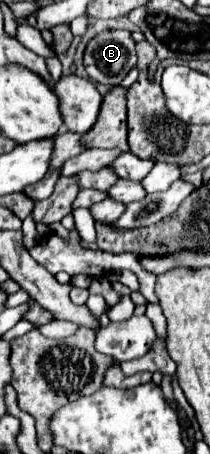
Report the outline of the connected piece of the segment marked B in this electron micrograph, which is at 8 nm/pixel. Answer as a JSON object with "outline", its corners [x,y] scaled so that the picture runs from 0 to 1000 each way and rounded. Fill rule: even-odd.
{"outline":[[[614,66],[481,70],[405,110],[405,154],[424,172],[510,189],[567,189],[643,141],[643,88]]]}

